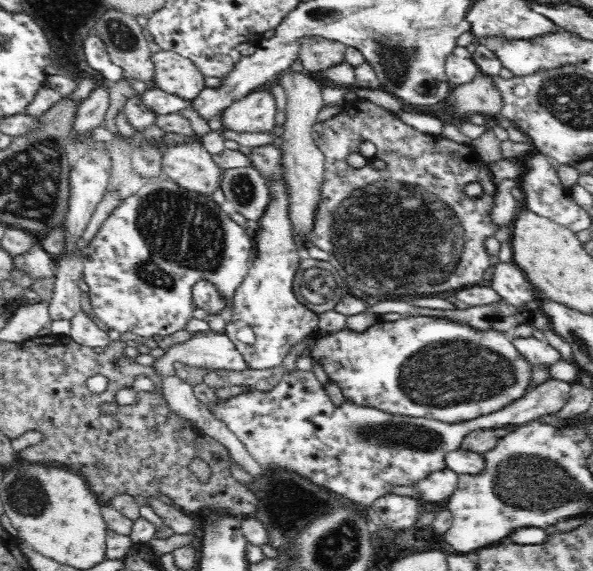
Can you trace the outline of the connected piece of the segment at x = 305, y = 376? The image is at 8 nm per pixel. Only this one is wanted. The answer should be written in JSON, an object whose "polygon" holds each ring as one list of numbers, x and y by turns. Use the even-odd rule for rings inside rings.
{"polygon":[[295,368,287,372,283,379,267,391,253,389,246,393,239,393,222,401,217,400,215,390,205,384,193,385,195,397,207,404,209,410,226,423,226,426,243,443,247,453,266,471,285,471,297,473,307,481,347,498,360,507,372,503,393,491,393,487,407,487,417,485,419,481,427,479,433,471,447,469,445,455,451,451,461,449,463,439,471,431,479,429,501,429,510,425,521,425,537,420,543,415,556,414,567,405,571,397,571,383,561,379,547,379,545,383,533,387,521,399,511,402,499,411,480,415,475,419,461,420,457,423,447,423,443,420,392,414,381,408,365,406,355,400,344,398,341,403,335,403,327,394,323,383,311,371]]}

